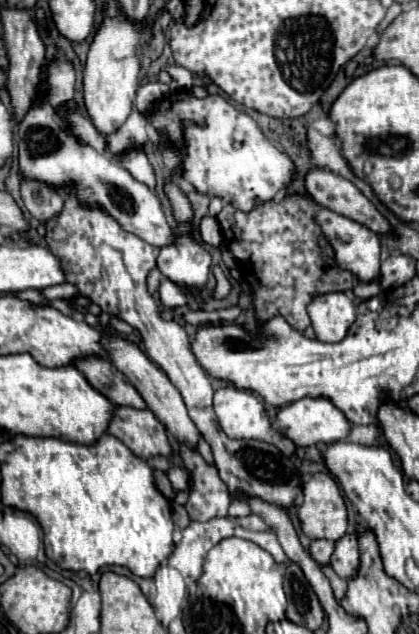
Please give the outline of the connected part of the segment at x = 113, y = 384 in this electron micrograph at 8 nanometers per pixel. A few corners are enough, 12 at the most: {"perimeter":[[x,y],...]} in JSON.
{"perimeter":[[76,361],[114,405],[146,409],[142,395],[110,361]]}

